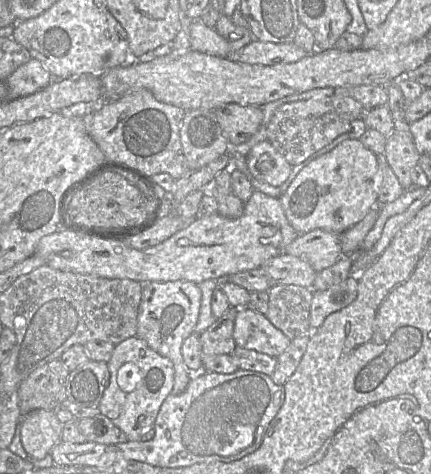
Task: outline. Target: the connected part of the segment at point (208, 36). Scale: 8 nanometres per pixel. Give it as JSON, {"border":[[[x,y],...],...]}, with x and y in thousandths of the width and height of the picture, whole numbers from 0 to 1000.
{"border":[[[462,40],[448,42],[441,53],[441,89],[450,108],[510,122],[538,120],[527,84],[499,59],[478,55]]]}

